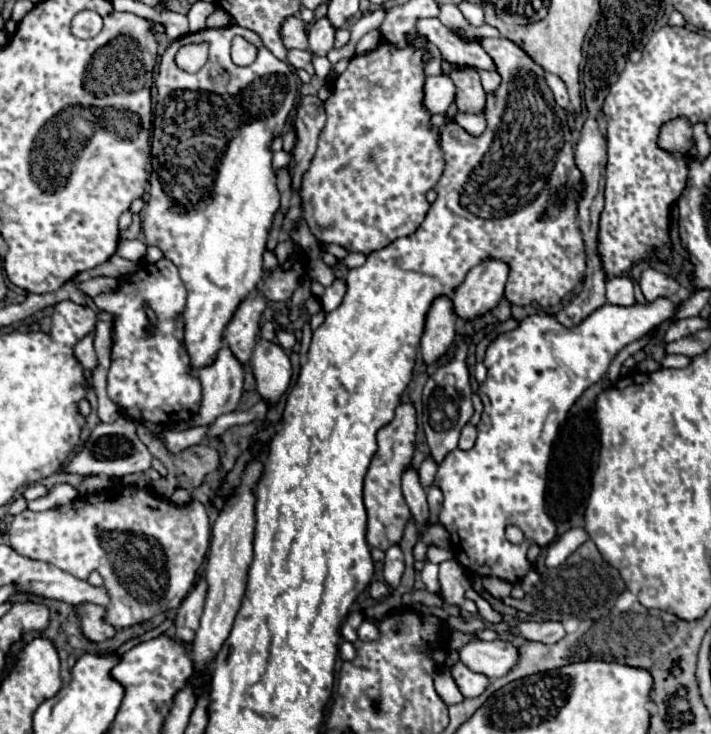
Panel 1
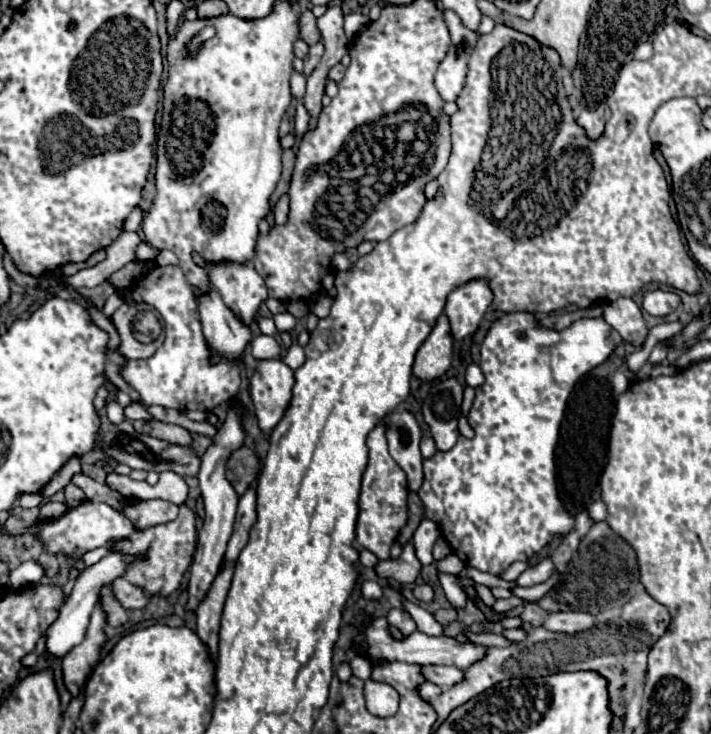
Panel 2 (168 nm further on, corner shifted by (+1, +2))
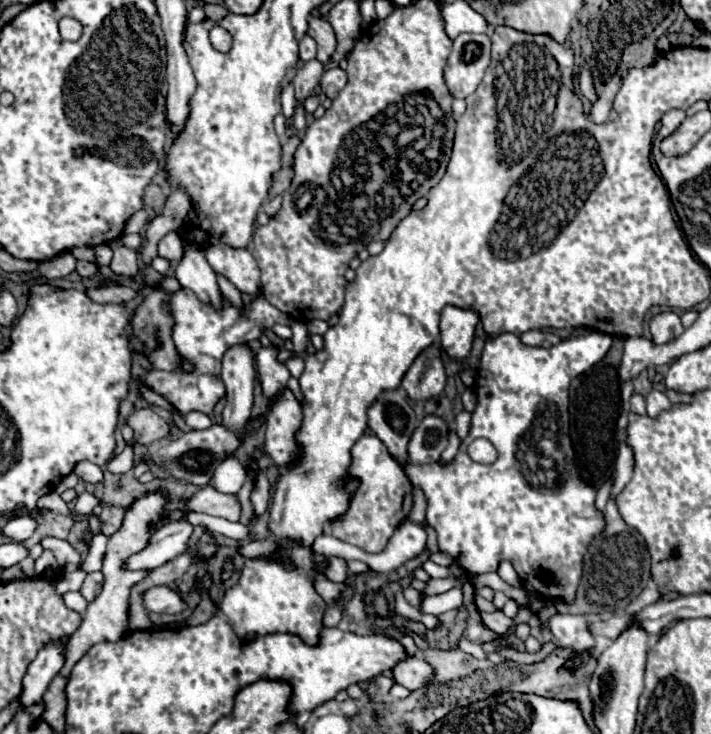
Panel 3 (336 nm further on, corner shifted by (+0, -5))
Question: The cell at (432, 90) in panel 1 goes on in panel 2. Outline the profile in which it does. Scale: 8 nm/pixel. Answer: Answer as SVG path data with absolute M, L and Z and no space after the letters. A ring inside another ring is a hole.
M444 9L444 19L450 29L452 45L448 55L442 59L436 73L436 89L444 101L456 101L458 93L466 83L468 59L478 43L478 33L462 25L460 17L452 9Z

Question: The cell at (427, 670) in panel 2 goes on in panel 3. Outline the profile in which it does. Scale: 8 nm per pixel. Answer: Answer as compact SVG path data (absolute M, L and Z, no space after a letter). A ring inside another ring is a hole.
M419 654L419 656L411 658L411 660L399 662L399 664L393 668L393 678L395 678L401 686L405 686L405 688L409 688L409 690L419 690L419 688L431 684L431 680L435 678L435 674L433 674L431 664L427 664L425 658Z

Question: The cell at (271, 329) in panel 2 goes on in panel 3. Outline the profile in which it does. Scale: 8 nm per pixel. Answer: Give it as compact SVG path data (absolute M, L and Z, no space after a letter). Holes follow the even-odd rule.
M219 276L217 280L219 280L219 288L221 288L223 296L229 300L229 304L231 304L233 308L237 308L237 310L245 310L245 304L243 304L241 292L239 292L231 282L227 282L223 276Z

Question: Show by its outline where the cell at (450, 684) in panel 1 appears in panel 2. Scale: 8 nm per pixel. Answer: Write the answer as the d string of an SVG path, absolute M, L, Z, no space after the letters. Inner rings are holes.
M420 683L418 685L418 695L424 699L424 701L432 701L434 697L438 697L438 693L440 693L442 689L438 689L438 685L434 685L434 683Z

